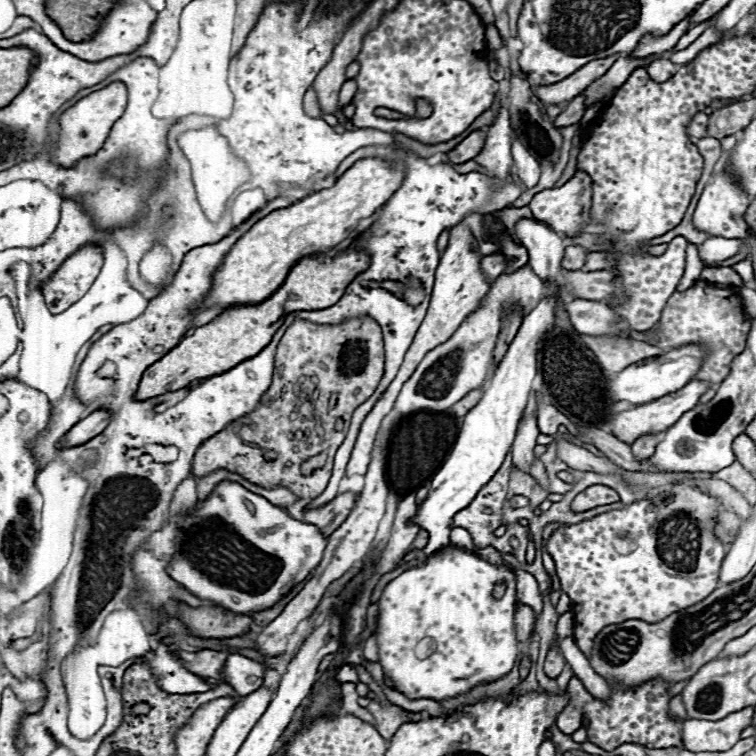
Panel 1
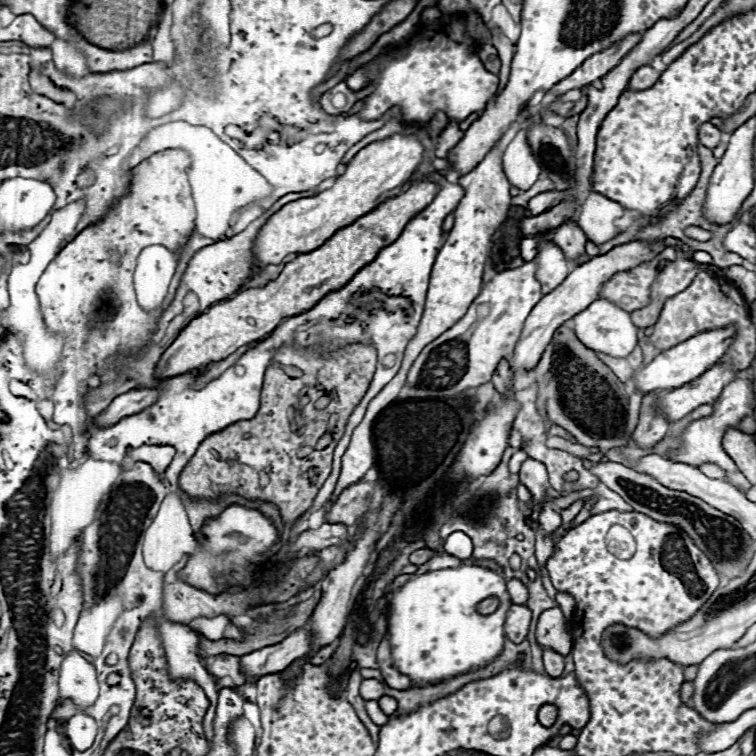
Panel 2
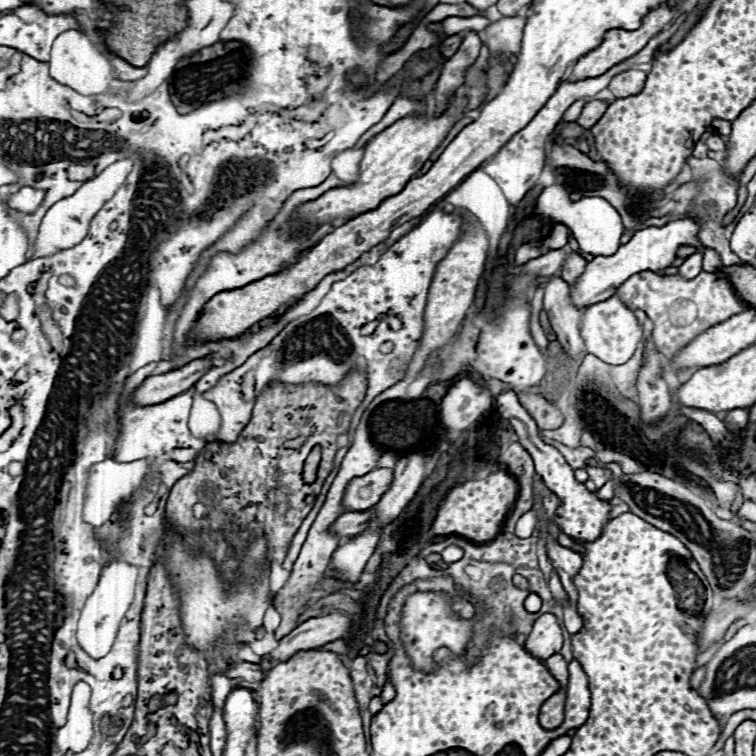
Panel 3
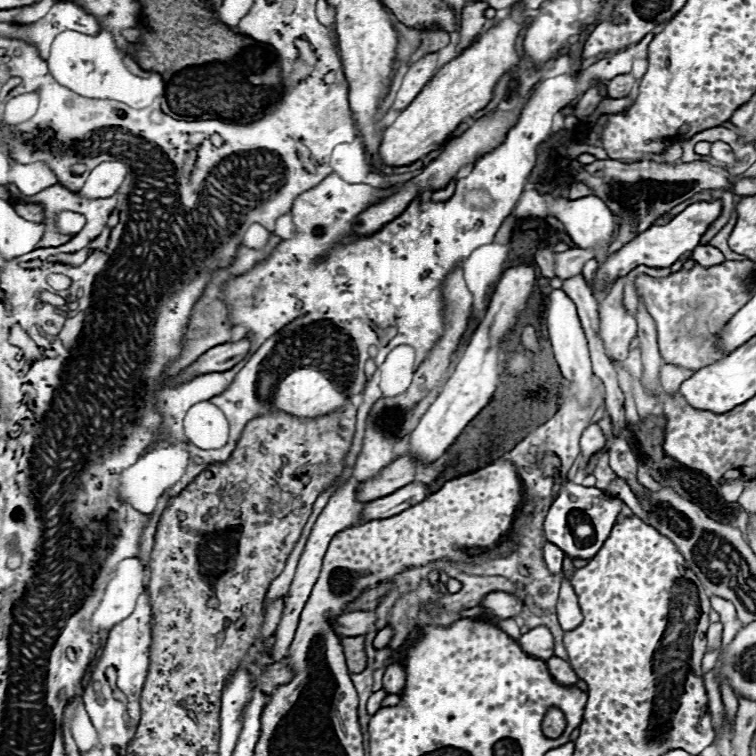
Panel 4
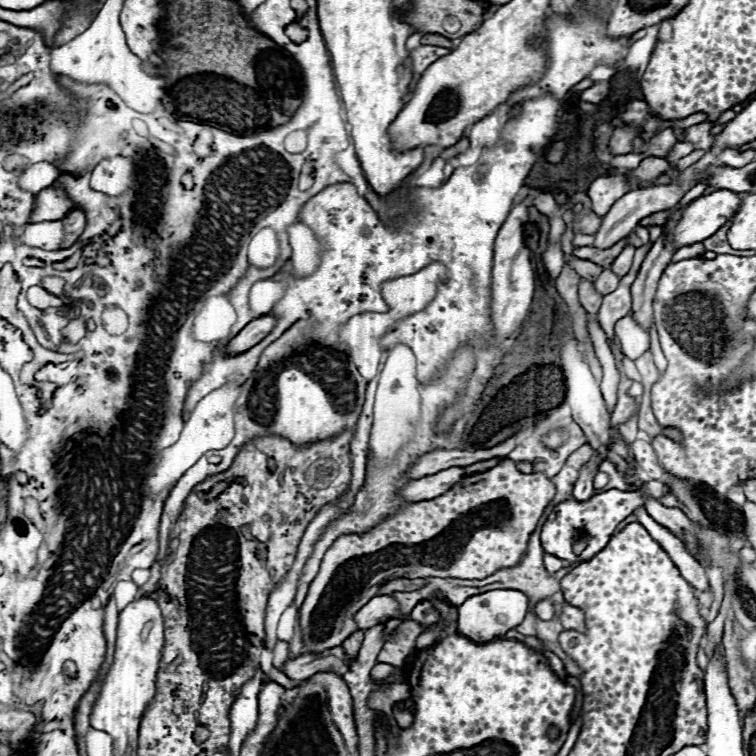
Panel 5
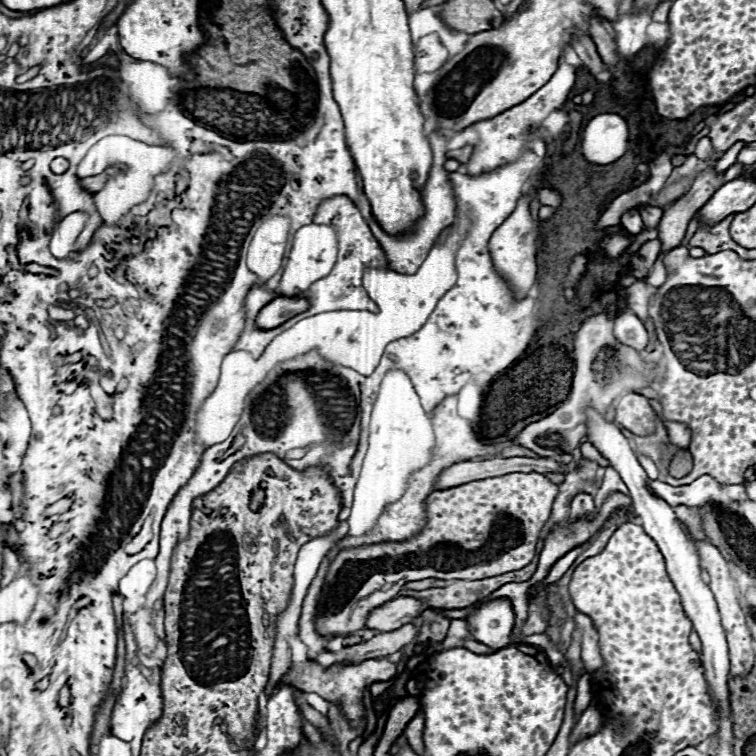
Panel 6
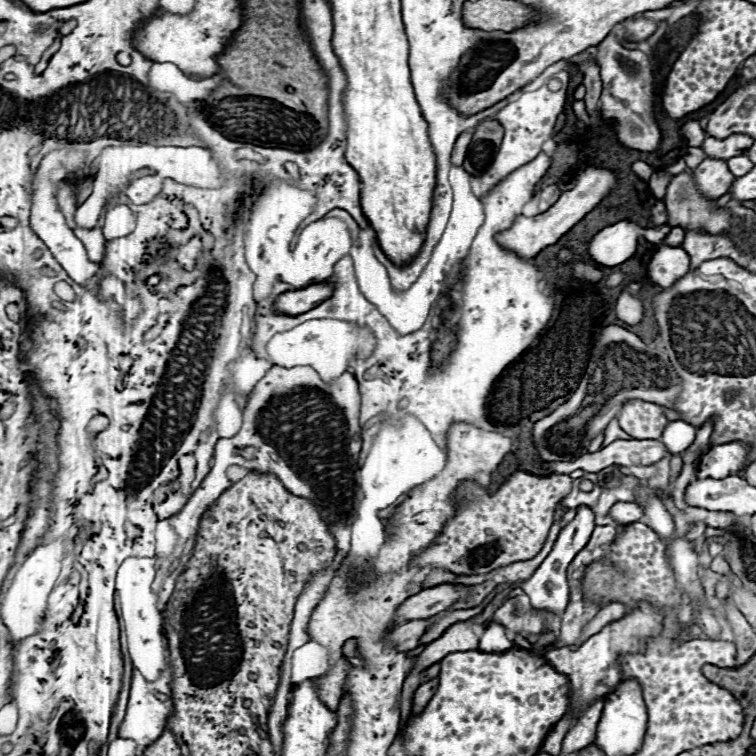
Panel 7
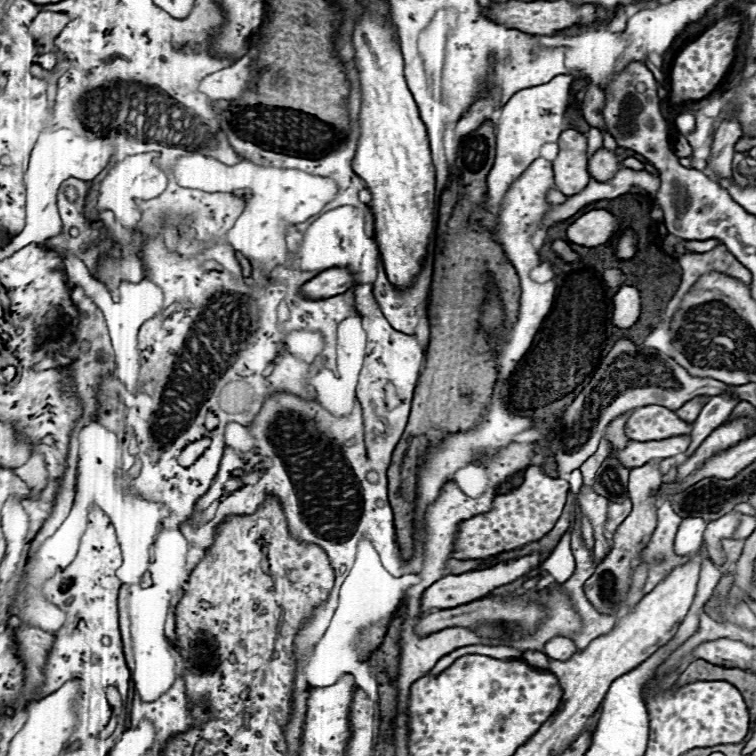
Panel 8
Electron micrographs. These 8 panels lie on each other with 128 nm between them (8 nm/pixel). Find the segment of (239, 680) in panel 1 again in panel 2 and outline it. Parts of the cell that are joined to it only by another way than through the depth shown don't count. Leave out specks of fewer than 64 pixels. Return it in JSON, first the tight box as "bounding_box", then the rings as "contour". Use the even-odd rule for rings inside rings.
{"bounding_box":[240,630,310,682],"contour":[[[300,630],[290,634],[286,640],[274,646],[260,648],[256,652],[240,656],[240,666],[248,682],[254,682],[266,674],[278,674],[286,670],[294,660],[304,656],[310,650],[310,632]]]}

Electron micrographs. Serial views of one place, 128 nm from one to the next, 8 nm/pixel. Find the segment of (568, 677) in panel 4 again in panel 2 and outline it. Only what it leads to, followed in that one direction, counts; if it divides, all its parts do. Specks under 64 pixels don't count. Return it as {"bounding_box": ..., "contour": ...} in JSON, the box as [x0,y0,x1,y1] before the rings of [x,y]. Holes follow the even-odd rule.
{"bounding_box":[538,650,564,726],"contour":[[[546,650],[546,652],[544,652],[544,668],[546,668],[546,674],[552,676],[552,678],[562,676],[564,656],[558,654],[556,650]],[[544,704],[540,708],[540,712],[538,712],[538,720],[540,720],[542,726],[552,726],[554,720],[556,720],[556,716],[558,716],[558,710],[552,704]]]}

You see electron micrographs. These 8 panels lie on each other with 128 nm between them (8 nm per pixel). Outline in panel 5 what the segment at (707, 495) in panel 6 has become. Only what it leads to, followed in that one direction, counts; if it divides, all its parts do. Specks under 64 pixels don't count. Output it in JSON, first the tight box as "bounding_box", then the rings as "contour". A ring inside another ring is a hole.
{"bounding_box":[542,480,670,564],"contour":[[[652,480],[652,482],[648,482],[644,486],[644,492],[650,494],[650,496],[654,496],[654,498],[660,498],[664,492],[670,492],[670,488],[664,482],[660,482],[660,480]],[[606,490],[602,494],[590,496],[588,500],[580,502],[576,498],[568,498],[554,506],[554,510],[548,514],[544,526],[542,526],[542,546],[544,552],[558,556],[562,560],[568,560],[572,564],[588,562],[598,554],[608,540],[612,538],[616,526],[632,514],[638,506],[644,506],[644,494],[642,492],[620,492],[620,490]]]}

